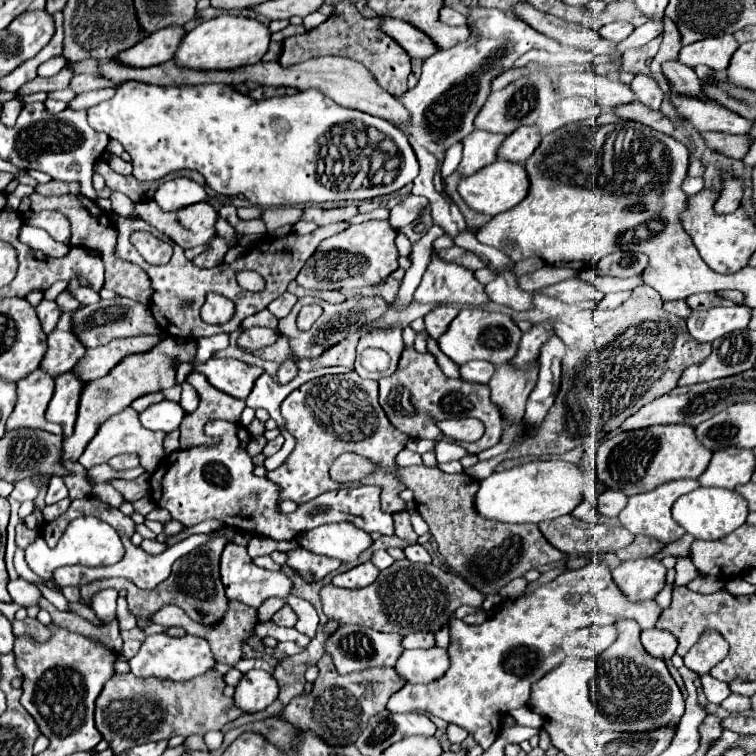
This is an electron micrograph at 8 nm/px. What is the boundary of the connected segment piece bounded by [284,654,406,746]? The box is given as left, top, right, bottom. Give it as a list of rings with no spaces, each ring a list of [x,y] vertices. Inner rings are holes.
[[[324,654],[318,660],[318,668],[320,668],[320,674],[314,682],[312,694],[292,698],[292,702],[284,708],[284,718],[290,724],[300,726],[304,730],[308,730],[308,728],[316,730],[316,734],[332,746],[354,742],[360,734],[360,728],[366,726],[368,718],[382,712],[388,698],[406,684],[404,678],[400,678],[394,668],[368,668],[362,672],[352,672],[348,676],[340,676],[336,672],[332,658],[328,658],[328,654]],[[356,680],[376,682],[376,684],[358,684]]]

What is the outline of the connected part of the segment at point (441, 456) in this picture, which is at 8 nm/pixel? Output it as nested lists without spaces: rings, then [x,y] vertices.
[[[436,440],[434,444],[434,452],[438,462],[450,462],[450,460],[460,460],[462,456],[466,456],[466,450],[450,440]]]

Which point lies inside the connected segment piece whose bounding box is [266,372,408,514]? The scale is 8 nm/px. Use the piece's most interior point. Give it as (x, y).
(351, 421)

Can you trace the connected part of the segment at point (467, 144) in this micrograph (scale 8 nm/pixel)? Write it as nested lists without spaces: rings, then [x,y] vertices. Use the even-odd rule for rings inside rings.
[[[474,130],[472,134],[468,134],[462,140],[464,156],[458,166],[458,172],[462,176],[472,176],[480,168],[498,160],[498,148],[504,138],[506,138],[504,134],[488,134],[486,130]]]

